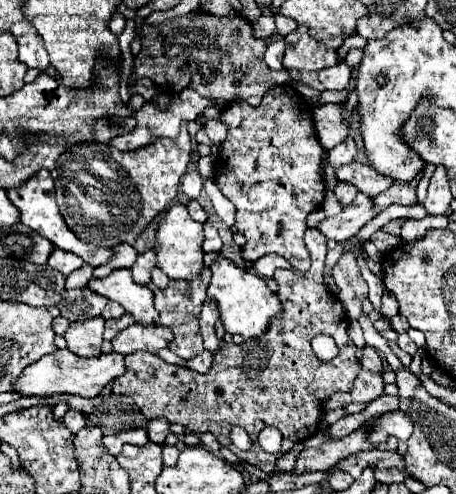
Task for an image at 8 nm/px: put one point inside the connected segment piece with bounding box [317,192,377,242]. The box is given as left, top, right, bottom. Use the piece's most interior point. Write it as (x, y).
(355, 216)

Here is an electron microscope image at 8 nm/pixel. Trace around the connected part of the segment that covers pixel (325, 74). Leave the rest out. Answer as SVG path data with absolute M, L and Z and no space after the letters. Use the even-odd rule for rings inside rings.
M335 64L319 72L319 80L327 90L345 90L351 80L351 70L347 64Z

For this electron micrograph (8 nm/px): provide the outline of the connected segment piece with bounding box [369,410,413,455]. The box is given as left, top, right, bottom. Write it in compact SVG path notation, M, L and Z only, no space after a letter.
M395 410L395 412L389 412L385 416L373 418L369 424L373 426L369 441L374 446L385 442L387 436L397 436L398 447L396 452L401 455L405 454L405 442L413 432L413 422L411 422L409 414L405 414L403 410Z

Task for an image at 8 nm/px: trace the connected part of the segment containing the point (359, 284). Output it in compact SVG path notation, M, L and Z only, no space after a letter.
M361 248L345 252L333 268L333 278L339 288L339 302L351 320L361 316L361 302L367 298L367 282L363 280L355 262L359 250Z

